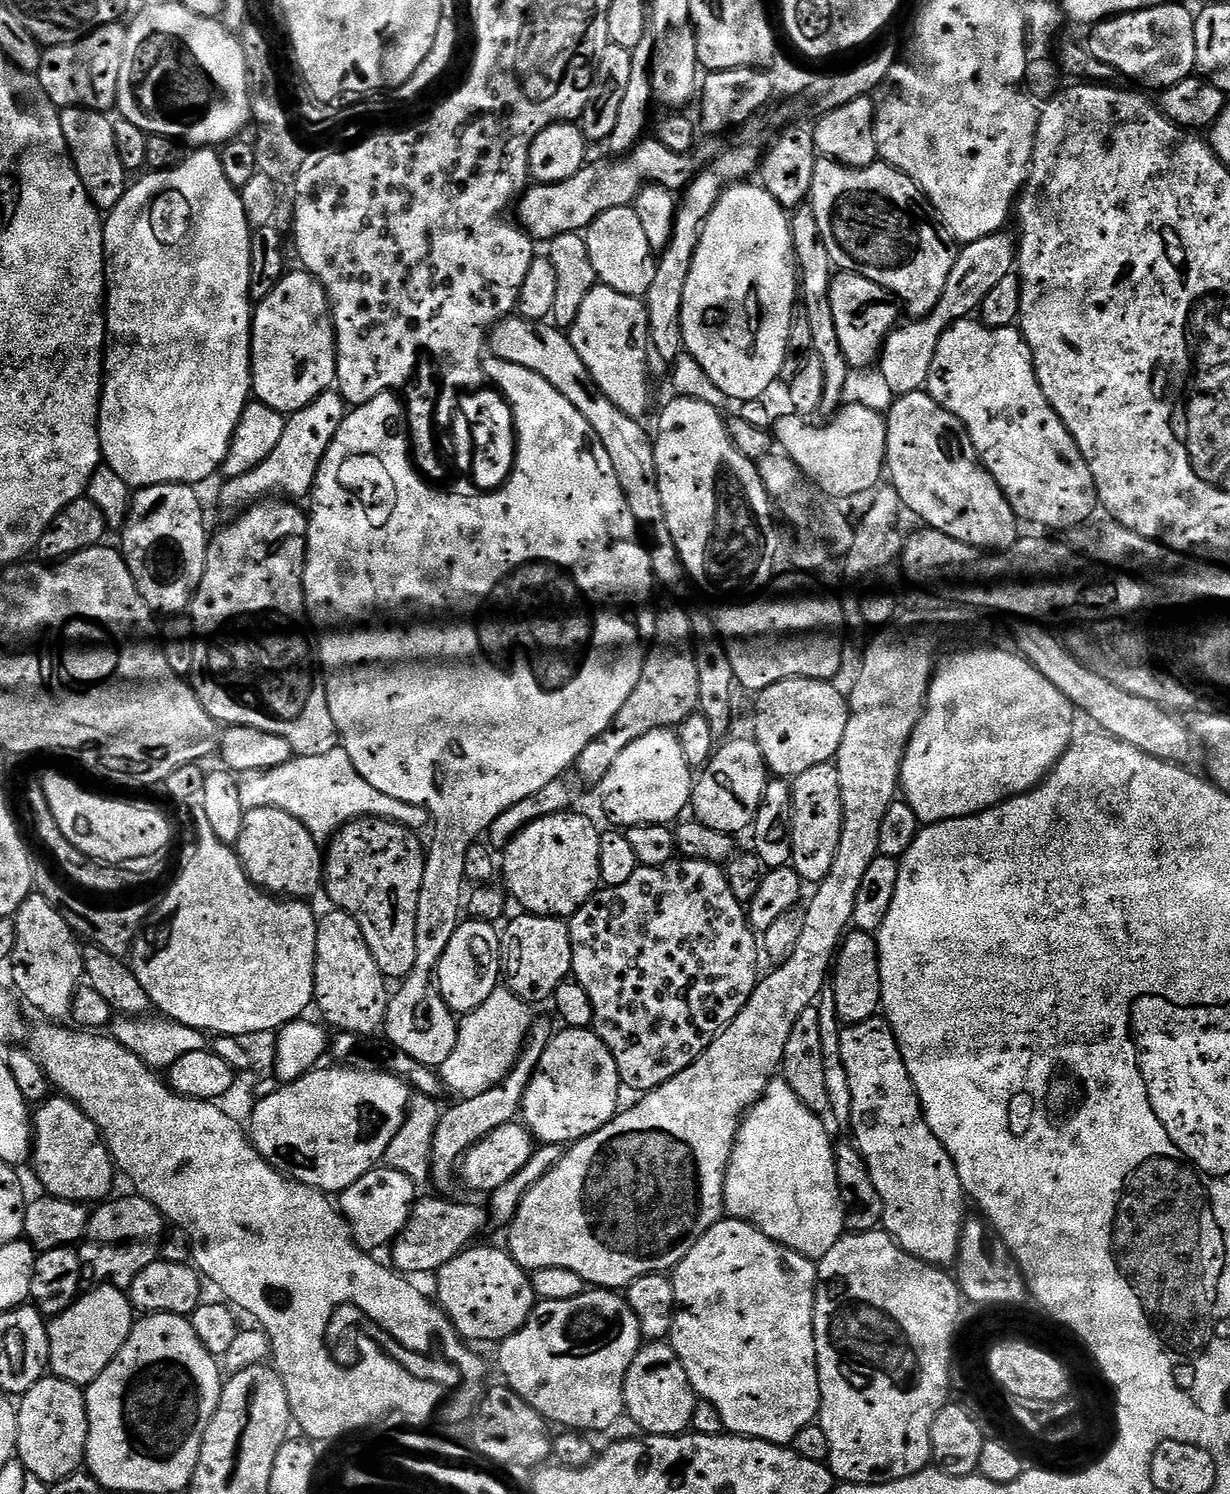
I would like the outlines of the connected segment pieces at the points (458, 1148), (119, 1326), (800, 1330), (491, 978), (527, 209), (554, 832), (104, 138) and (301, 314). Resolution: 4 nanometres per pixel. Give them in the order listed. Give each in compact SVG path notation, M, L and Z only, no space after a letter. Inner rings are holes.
M533 1019L532 1028L528 1031L528 1039L523 1052L520 1053L516 1064L508 1073L508 1077L498 1086L486 1090L486 1094L478 1094L469 1100L456 1102L453 1108L443 1109L437 1130L433 1138L431 1183L440 1188L448 1188L454 1184L454 1173L465 1152L477 1144L486 1134L490 1134L498 1126L511 1124L521 1115L520 1107L526 1094L526 1086L538 1066L542 1062L542 1054L546 1046L552 1041L554 1027L548 1020Z
M100 1284L93 1292L87 1292L77 1298L65 1312L51 1317L48 1324L48 1363L51 1375L81 1386L91 1384L102 1374L102 1370L106 1370L106 1366L110 1366L118 1350L122 1350L126 1338L132 1333L134 1323L134 1309L128 1301L127 1291L113 1288L111 1284Z
M721 1218L714 1226L710 1226L710 1230L706 1230L706 1234L702 1234L702 1238L698 1238L698 1242L690 1250L690 1254L686 1254L686 1258L682 1258L682 1262L677 1264L671 1273L672 1285L674 1286L674 1298L676 1299L676 1317L672 1323L672 1334L670 1343L672 1348L678 1354L678 1358L682 1362L682 1366L686 1370L686 1378L690 1378L692 1389L696 1392L697 1397L706 1402L714 1402L714 1406L718 1410L718 1414L722 1414L722 1422L725 1429L729 1433L738 1436L750 1436L753 1440L765 1440L771 1444L791 1445L794 1437L798 1434L798 1430L802 1430L806 1425L813 1423L820 1414L820 1379L818 1378L818 1366L816 1365L816 1339L814 1338L814 1306L816 1305L816 1270L817 1265L813 1261L808 1260L802 1254L798 1254L794 1250L790 1250L786 1246L782 1246L778 1242L774 1242L766 1234L762 1234L762 1230L758 1230L752 1224L747 1224L745 1220L734 1220L731 1218Z
M465 919L454 930L454 938L450 938L450 946L446 946L446 954L436 967L435 981L440 989L440 996L451 1012L463 1014L472 1012L494 990L502 980L502 957L500 955L499 931L484 920Z
M645 138L626 156L585 163L574 178L553 184L533 183L518 201L518 223L537 241L550 242L555 236L583 233L606 210L618 210L635 205L636 196L648 184L661 184L674 193L688 187L692 178L703 172L722 152L719 139L697 143L691 154L678 154L662 146L655 138Z
M576 810L559 812L526 826L502 852L503 887L507 895L511 899L513 896L524 907L521 909L533 916L570 918L601 887L598 866L601 835L601 829L596 829Z
M66 108L60 112L62 132L66 134L68 154L86 186L86 194L101 210L111 210L124 196L130 183L130 173L123 166L114 136L112 120L103 112L91 112L88 108Z
M303 270L297 272L289 271L278 282L278 286L274 286L274 290L266 299L259 301L255 305L254 315L252 318L252 396L261 404L266 404L283 412L291 414L302 410L314 398L318 398L323 392L329 391L336 384L336 328L332 324L332 314L328 302L328 292L321 286L319 281L311 274Z

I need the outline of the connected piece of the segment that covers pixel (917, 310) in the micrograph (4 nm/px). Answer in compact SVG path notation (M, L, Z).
M820 158L817 159L814 166L814 182L812 183L810 203L814 210L814 218L818 218L818 227L822 229L822 238L826 242L826 250L830 250L830 258L837 269L851 270L860 276L870 278L870 282L878 282L878 286L882 286L886 291L895 294L896 299L906 309L909 317L926 316L934 310L934 306L938 306L938 302L942 298L942 290L946 286L946 278L950 274L950 270L954 270L958 248L947 230L941 230L935 223L932 225L928 221L928 216L924 213L924 192L906 174L902 174L897 168L892 168L883 162L877 162L865 168L847 168L845 164L839 164L837 160Z

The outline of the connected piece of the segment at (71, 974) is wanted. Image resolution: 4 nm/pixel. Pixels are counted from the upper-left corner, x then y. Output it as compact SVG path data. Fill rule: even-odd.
M39 894L24 899L14 919L18 942L14 942L10 969L16 983L15 991L20 996L24 995L25 1005L28 1003L30 1007L37 1008L48 1019L45 1021L67 1021L72 1014L72 1003L76 1001L76 991L85 979L81 941L70 930L66 918L62 918L56 907Z

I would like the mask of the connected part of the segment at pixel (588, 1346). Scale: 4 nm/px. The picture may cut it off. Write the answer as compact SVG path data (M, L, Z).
M586 1290L578 1298L570 1298L566 1302L540 1300L533 1307L531 1314L528 1316L528 1321L515 1334L508 1336L499 1345L500 1368L504 1371L505 1378L508 1379L505 1380L507 1387L513 1388L526 1403L534 1406L534 1410L538 1410L538 1414L542 1414L545 1420L553 1425L561 1424L560 1428L564 1430L575 1430L578 1433L593 1434L592 1432L604 1432L607 1428L614 1427L619 1422L620 1416L622 1420L622 1417L625 1415L624 1379L626 1378L626 1370L630 1370L630 1362L634 1362L634 1358L640 1353L641 1347L642 1337L640 1327L638 1326L638 1318L634 1314L634 1310L630 1310L627 1299L612 1290Z

